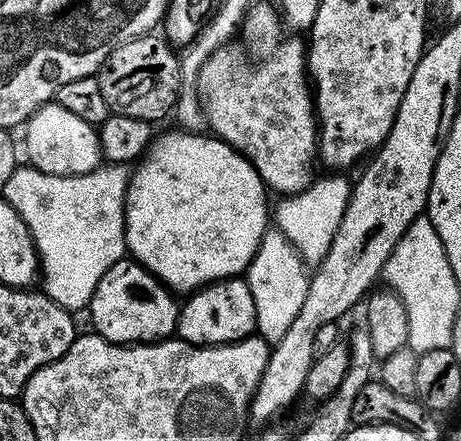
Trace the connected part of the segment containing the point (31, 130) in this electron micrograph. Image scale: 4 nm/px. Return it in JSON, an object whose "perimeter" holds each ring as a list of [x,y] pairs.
{"perimeter":[[[55,100],[36,110],[24,127],[28,163],[48,176],[89,173],[102,161],[98,129]]]}

